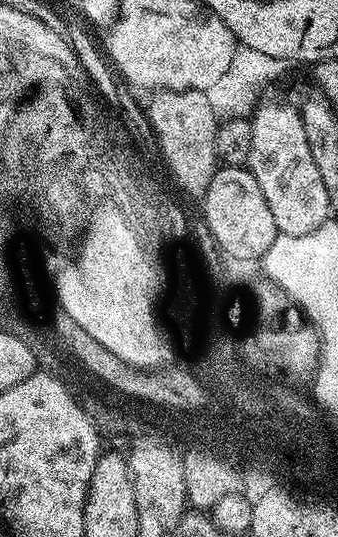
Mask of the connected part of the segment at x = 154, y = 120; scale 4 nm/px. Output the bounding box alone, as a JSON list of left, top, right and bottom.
[150,91,219,200]

